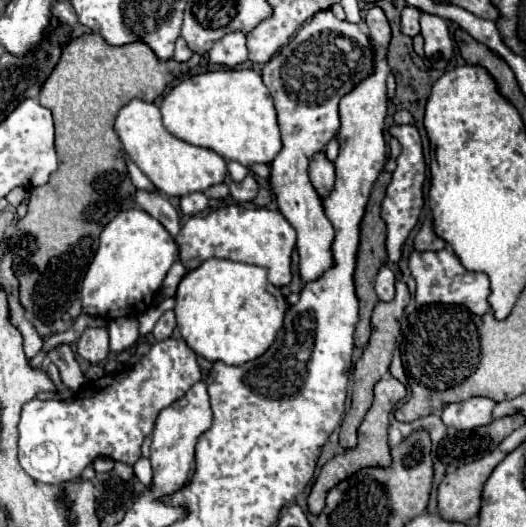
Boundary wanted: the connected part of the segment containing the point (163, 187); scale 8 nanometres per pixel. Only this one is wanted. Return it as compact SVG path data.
M131 100L121 108L115 120L115 132L123 144L123 150L139 166L139 170L153 182L155 190L165 196L187 196L191 192L203 192L209 186L221 184L227 176L227 162L213 150L187 144L165 130L161 124L161 112L155 104L143 100Z

